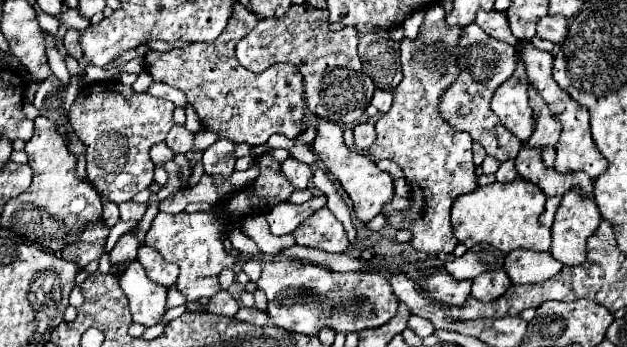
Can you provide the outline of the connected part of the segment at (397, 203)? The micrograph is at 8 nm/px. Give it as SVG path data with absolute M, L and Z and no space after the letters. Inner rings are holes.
M394 195L394 197L383 208L383 214L385 216L386 223L389 224L389 218L393 212L405 212L408 207L409 199L401 198L397 195Z

